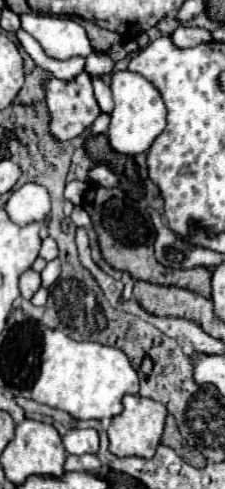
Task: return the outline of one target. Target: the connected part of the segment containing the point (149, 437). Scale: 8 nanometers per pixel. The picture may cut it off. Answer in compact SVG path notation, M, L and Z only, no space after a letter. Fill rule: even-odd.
M126 395L122 399L124 411L116 415L108 427L108 437L110 437L110 451L116 457L144 457L152 459L156 453L156 447L162 437L164 429L164 419L166 419L166 407L154 399L146 399L140 395Z

